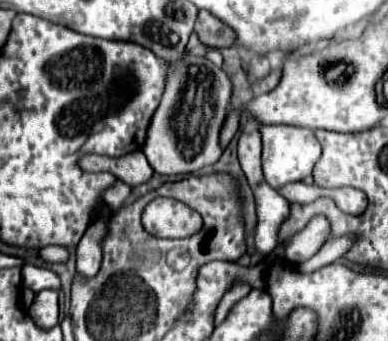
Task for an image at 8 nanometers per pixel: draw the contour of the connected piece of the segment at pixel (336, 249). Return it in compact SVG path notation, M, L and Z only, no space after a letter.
M342 236L342 238L334 238L330 242L326 242L310 260L306 260L304 264L298 264L296 270L298 272L310 272L310 270L318 270L326 264L338 262L342 260L342 254L346 254L346 250L352 246L352 238L350 236Z

